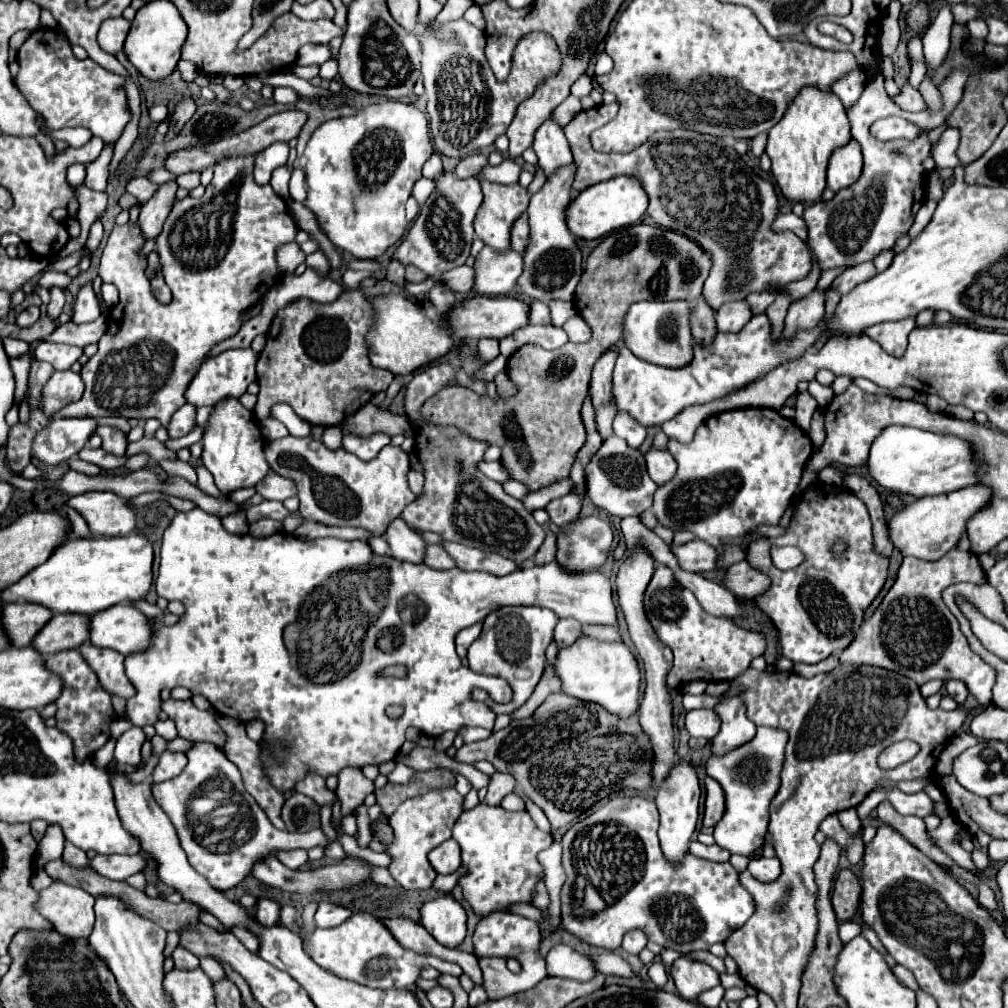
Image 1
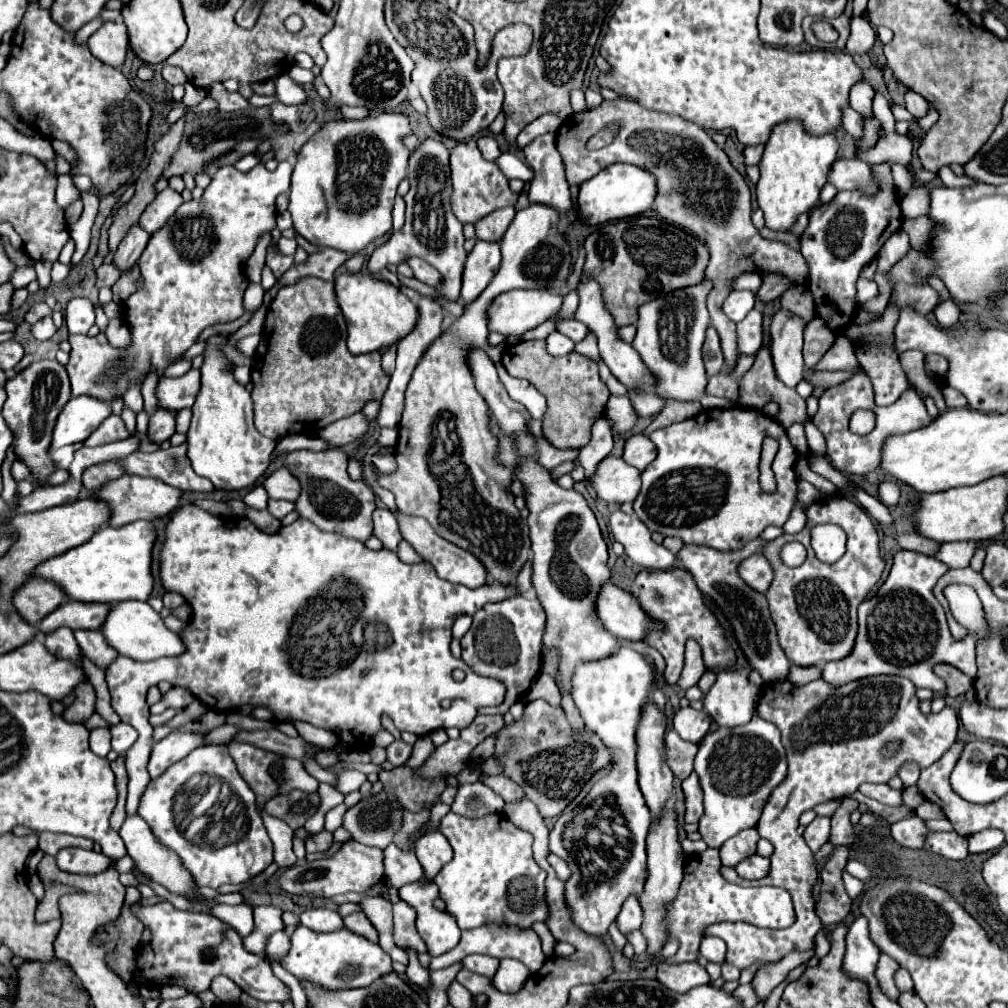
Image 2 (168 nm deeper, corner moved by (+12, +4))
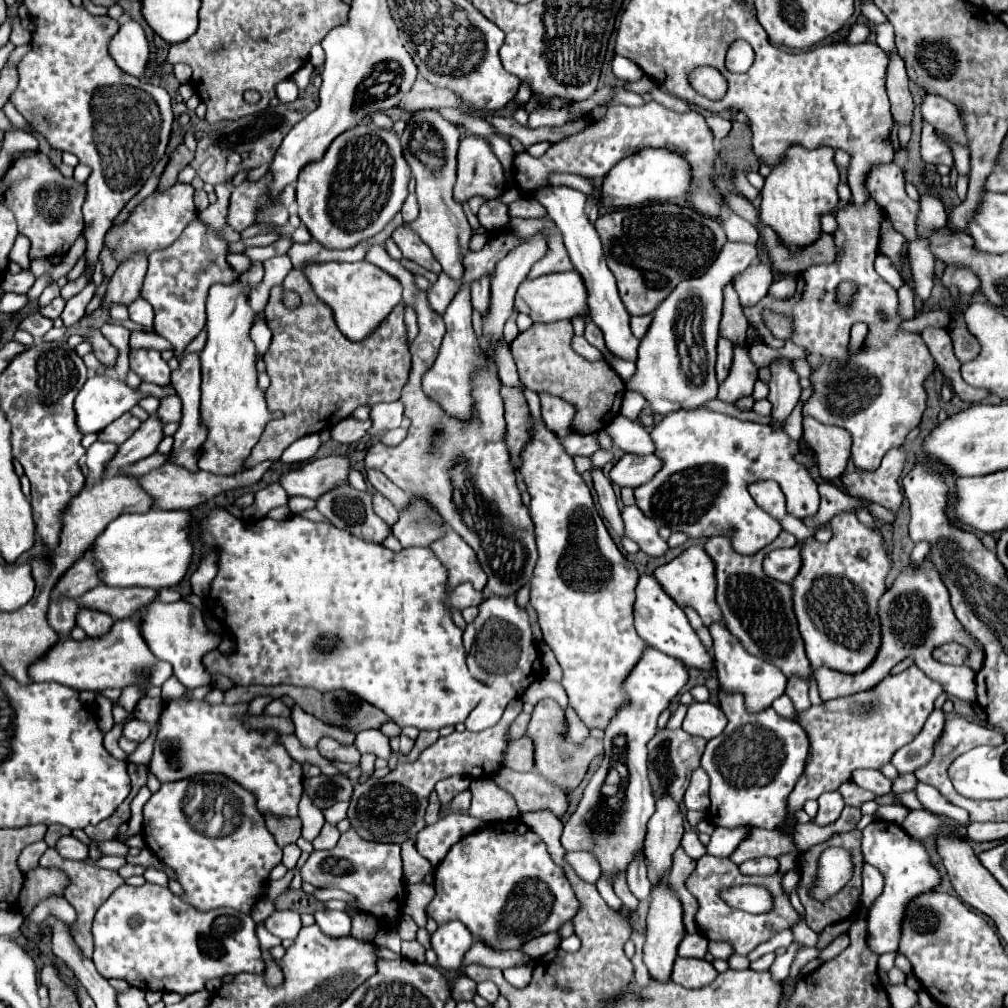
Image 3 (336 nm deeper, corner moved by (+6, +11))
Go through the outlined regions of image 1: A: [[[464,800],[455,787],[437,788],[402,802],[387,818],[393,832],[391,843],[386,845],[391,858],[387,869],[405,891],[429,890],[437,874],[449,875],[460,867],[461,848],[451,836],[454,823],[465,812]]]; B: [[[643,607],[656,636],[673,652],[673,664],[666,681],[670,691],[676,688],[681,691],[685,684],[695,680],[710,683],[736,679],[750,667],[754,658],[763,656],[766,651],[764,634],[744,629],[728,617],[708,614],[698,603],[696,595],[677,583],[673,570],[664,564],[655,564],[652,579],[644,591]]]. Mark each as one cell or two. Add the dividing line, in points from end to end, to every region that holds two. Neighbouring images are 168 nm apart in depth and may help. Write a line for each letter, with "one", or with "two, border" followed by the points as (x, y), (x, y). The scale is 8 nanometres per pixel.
A: two, border (450, 838), (436, 845), (426, 856), (437, 873)
B: one

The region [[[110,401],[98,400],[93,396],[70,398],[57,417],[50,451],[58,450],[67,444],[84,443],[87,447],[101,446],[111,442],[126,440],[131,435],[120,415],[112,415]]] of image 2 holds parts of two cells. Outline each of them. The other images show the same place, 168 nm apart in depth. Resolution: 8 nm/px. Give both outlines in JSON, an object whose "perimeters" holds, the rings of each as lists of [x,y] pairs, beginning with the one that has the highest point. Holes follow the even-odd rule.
{"perimeters":[[[[93,396],[70,398],[57,417],[50,451],[58,450],[67,444],[84,443],[84,440],[112,415],[110,403]]],[[[110,415],[97,430],[84,440],[84,445],[95,447],[129,438],[131,434],[120,417],[120,415]]]]}

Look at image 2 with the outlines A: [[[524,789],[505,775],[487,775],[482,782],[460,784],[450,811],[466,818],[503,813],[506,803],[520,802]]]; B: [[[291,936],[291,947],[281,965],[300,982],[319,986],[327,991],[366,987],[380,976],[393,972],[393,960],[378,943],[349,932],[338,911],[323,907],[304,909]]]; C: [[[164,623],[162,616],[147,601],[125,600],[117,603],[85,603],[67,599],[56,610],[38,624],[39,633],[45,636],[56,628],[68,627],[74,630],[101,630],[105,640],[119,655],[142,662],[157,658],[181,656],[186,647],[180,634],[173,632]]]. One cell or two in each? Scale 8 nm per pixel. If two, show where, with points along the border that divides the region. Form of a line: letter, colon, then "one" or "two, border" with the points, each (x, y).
A: two, border (482, 781), (494, 791), (507, 802)
B: two, border (300, 925), (302, 924), (318, 932), (331, 932), (343, 927)
C: two, border (111, 603), (106, 616), (101, 629)

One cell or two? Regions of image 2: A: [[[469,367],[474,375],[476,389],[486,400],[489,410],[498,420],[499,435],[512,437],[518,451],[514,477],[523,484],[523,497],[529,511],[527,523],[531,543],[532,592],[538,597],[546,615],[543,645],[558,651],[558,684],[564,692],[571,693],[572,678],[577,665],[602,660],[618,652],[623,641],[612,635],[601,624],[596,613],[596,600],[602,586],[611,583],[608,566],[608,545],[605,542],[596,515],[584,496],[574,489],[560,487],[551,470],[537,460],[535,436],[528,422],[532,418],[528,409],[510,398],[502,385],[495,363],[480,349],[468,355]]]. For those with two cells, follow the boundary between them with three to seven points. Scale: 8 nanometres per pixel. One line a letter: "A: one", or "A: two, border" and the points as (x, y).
A: one

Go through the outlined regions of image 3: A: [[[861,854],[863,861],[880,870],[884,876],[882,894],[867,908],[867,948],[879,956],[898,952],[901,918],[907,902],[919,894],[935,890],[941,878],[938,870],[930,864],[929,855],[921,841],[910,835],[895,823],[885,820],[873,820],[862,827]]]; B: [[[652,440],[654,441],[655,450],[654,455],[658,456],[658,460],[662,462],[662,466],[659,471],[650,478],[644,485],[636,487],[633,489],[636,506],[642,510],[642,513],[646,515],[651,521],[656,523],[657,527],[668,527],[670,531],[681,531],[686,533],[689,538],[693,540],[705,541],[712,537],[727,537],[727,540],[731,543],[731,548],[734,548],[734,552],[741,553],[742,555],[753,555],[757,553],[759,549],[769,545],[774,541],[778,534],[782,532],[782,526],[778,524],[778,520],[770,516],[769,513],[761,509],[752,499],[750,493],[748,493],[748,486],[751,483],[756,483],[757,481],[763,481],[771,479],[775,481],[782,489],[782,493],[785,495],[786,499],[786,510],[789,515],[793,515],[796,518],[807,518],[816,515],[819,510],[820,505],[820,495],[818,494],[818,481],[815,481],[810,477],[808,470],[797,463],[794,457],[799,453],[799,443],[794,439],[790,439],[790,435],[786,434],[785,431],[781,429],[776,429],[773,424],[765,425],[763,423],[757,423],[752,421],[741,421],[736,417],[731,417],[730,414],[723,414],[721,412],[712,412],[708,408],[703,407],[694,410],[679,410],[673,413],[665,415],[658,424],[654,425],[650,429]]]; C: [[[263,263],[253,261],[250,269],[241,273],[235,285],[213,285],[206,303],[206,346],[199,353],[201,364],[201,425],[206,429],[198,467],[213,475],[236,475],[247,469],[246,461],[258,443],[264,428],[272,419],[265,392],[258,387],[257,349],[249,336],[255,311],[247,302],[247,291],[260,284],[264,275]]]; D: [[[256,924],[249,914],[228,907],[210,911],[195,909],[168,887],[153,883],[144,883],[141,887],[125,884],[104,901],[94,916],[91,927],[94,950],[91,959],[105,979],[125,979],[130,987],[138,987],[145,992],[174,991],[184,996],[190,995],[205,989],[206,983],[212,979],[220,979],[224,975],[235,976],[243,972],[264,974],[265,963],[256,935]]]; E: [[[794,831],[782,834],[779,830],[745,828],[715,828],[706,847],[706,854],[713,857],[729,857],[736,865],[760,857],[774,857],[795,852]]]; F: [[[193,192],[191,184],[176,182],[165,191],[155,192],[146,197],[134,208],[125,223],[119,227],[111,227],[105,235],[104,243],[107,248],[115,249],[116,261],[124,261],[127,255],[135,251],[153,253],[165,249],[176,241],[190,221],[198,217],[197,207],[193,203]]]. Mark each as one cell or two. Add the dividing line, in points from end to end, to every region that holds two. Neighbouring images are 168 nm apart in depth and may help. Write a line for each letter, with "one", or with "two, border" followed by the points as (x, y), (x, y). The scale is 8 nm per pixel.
A: one
B: one
C: one
D: one
E: two, border (751, 826), (740, 841), (729, 856)
F: one

